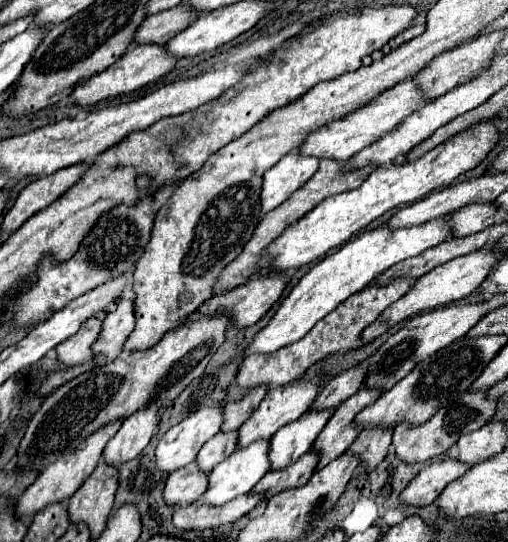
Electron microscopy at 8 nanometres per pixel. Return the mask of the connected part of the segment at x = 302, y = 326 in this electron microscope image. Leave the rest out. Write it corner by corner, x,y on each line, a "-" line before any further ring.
449,214
427,220
423,224
411,226
411,228
393,230
387,224
383,224
379,228
361,232
357,238
345,242
335,254
331,254
325,260
321,260
319,264
315,264
299,280
299,284
293,286
293,290
281,302
281,306
275,312
275,316
271,318
271,322
253,338
253,342
249,344
245,356
249,356
249,354
271,354
271,352
279,350
281,346
297,342
321,318
325,318
329,312
333,312
343,300
347,300
349,296
353,296
353,294
361,292
363,288
367,288
383,270
387,270
389,266
393,266
393,264
397,264
405,258
421,254
423,250
433,248
435,244
441,244
447,238
451,238

